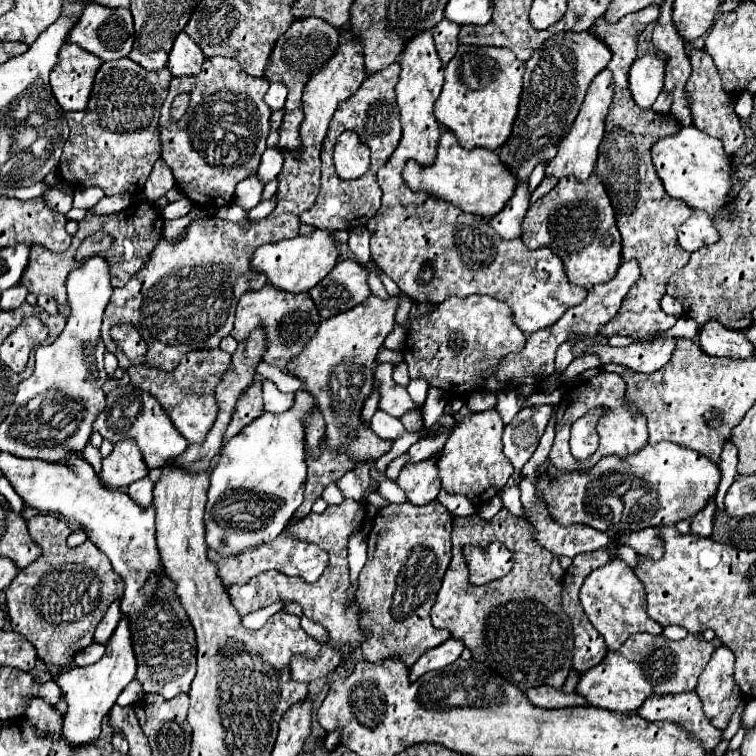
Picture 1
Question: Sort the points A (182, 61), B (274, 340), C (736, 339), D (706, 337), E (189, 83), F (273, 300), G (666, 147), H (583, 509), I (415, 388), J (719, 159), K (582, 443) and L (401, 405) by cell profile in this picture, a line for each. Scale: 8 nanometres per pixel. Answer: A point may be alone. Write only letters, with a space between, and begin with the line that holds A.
A
B F
C D
E
G J
H
I
K
L

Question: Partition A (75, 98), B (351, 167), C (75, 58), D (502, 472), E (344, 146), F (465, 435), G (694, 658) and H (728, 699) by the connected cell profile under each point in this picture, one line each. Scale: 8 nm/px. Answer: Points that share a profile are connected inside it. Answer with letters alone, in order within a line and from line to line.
A C
B E
D F
G
H

